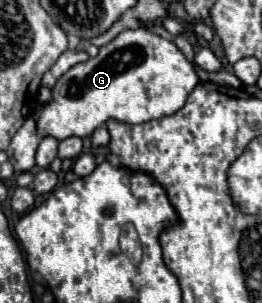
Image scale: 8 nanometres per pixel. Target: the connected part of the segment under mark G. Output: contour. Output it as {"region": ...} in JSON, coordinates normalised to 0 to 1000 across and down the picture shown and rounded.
{"region":[[[550,89],[481,96],[420,142],[389,149],[366,188],[344,188],[321,208],[282,215],[198,294],[198,333],[137,366],[137,432],[153,452],[206,452],[214,465],[244,465],[252,452],[344,452],[366,419],[405,406],[412,393],[450,393],[473,406],[550,406],[573,393],[634,386],[687,366],[763,274],[740,215],[695,182],[695,168],[656,142]]]}

